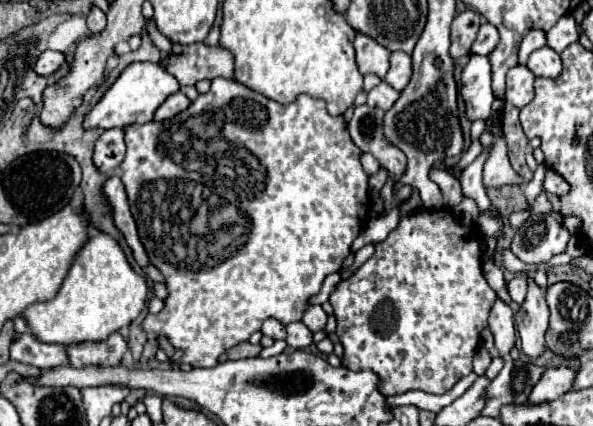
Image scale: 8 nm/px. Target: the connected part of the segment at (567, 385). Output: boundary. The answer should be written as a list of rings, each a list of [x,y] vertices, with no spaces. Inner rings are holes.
[[[561,365],[561,367],[551,367],[543,373],[543,377],[539,379],[539,383],[533,387],[529,401],[531,403],[543,403],[543,401],[551,401],[557,399],[559,395],[567,393],[573,387],[577,371],[573,367]]]

